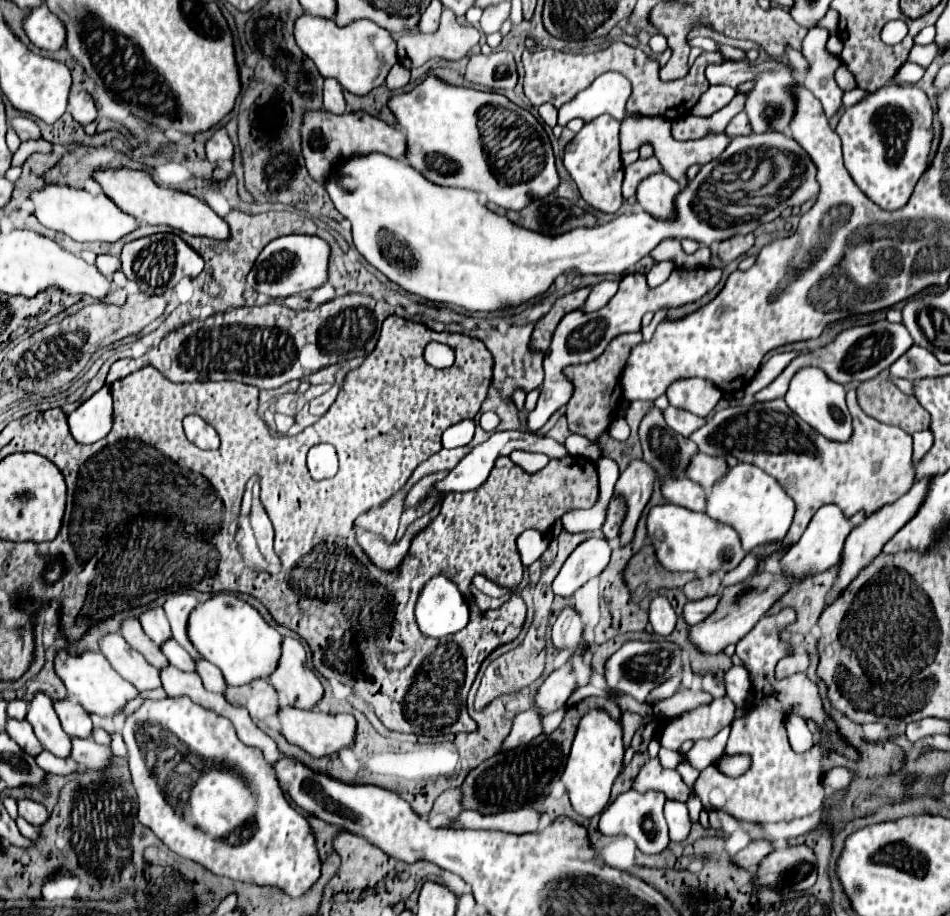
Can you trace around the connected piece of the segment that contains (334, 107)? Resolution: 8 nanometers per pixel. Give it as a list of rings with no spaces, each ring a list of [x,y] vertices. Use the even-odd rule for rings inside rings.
[[[326,78],[326,80],[324,80],[322,96],[324,96],[324,110],[334,112],[334,114],[346,112],[346,102],[344,102],[342,86],[340,86],[334,78]]]

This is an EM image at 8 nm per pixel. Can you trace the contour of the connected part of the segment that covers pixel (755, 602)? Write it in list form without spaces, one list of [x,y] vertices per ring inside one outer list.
[[[760,572],[752,578],[746,578],[740,584],[728,586],[722,590],[722,600],[718,608],[700,624],[694,624],[690,630],[692,642],[706,654],[716,654],[724,650],[728,644],[736,644],[746,632],[754,628],[754,624],[770,610],[770,606],[782,596],[794,582],[782,572]]]

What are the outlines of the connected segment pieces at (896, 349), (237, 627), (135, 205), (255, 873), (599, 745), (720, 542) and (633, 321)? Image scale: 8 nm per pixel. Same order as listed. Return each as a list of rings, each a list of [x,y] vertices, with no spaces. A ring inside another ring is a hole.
[[[880,320],[880,322],[872,322],[872,324],[864,324],[864,326],[854,326],[854,328],[846,328],[842,332],[838,332],[838,336],[828,342],[826,346],[812,350],[812,352],[804,352],[800,356],[796,356],[784,370],[782,374],[770,384],[766,386],[762,392],[756,394],[756,400],[776,400],[776,398],[784,398],[788,384],[792,380],[792,376],[802,368],[802,366],[816,366],[822,368],[828,378],[836,380],[838,384],[858,384],[862,380],[868,380],[876,374],[880,374],[882,370],[886,370],[892,362],[896,362],[910,346],[912,346],[912,336],[906,332],[906,328],[902,324],[892,324],[888,320]]]
[[[214,592],[206,602],[198,604],[194,612],[190,612],[186,628],[194,648],[204,660],[218,666],[224,680],[232,686],[252,682],[254,678],[268,678],[276,668],[282,636],[260,616],[254,606],[232,592]]]
[[[106,168],[106,170],[94,170],[92,178],[100,184],[102,192],[118,206],[122,212],[138,218],[146,224],[166,224],[180,232],[192,234],[192,236],[208,236],[214,240],[226,240],[230,236],[228,224],[200,198],[172,190],[172,188],[160,188],[152,176],[146,170],[132,170],[132,168]]]
[[[188,696],[144,700],[144,704],[126,718],[122,738],[128,746],[130,772],[138,796],[138,820],[154,830],[170,850],[206,866],[218,876],[240,882],[252,880],[262,886],[274,884],[288,896],[302,896],[318,880],[320,856],[308,820],[288,804],[262,752],[238,740],[230,720],[194,704]],[[138,718],[146,718],[148,724],[160,724],[170,730],[192,754],[204,760],[204,772],[192,784],[186,802],[178,802],[178,792],[160,786],[144,754],[136,758],[136,750],[140,750],[136,734],[142,732]]]
[[[590,710],[588,714],[584,714],[572,742],[572,752],[568,756],[566,770],[562,774],[562,782],[566,784],[570,802],[580,816],[592,818],[606,808],[610,788],[622,770],[622,760],[624,760],[622,722],[610,718],[606,710]]]
[[[678,504],[652,506],[646,518],[646,530],[656,550],[656,558],[666,570],[690,570],[696,574],[710,574],[718,570],[728,572],[734,570],[746,556],[734,528],[726,524],[714,524],[714,520],[710,520],[706,514],[692,512]]]
[[[702,266],[702,268],[674,268],[674,272],[670,272],[670,278],[656,286],[656,288],[648,288],[646,284],[646,276],[638,274],[638,272],[630,272],[624,276],[618,292],[610,298],[610,302],[606,304],[606,308],[600,308],[596,312],[584,312],[582,308],[572,310],[570,314],[566,314],[560,324],[556,326],[556,332],[552,336],[552,342],[544,354],[544,372],[546,378],[542,382],[542,392],[540,398],[536,402],[536,408],[532,412],[526,412],[526,426],[530,432],[540,430],[548,418],[560,408],[564,406],[570,396],[572,396],[572,384],[568,382],[568,378],[562,374],[564,366],[570,364],[586,364],[596,360],[604,348],[608,346],[608,342],[622,334],[622,332],[636,332],[640,330],[640,320],[646,312],[656,312],[664,306],[672,308],[672,306],[682,306],[688,302],[694,302],[696,298],[702,298],[710,288],[714,288],[720,280],[722,270],[716,266]]]

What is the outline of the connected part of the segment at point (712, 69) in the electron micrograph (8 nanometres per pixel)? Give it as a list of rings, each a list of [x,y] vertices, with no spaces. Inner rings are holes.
[[[726,60],[722,64],[710,64],[706,68],[706,78],[710,84],[728,84],[736,88],[748,80],[748,62]]]

